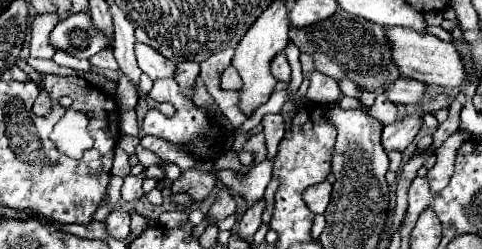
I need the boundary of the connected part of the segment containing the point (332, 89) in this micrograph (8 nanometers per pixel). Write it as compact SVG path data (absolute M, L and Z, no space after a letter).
M313 71L309 75L309 89L307 89L307 99L313 103L333 103L339 99L339 89L337 81L331 77L325 77L319 71Z

